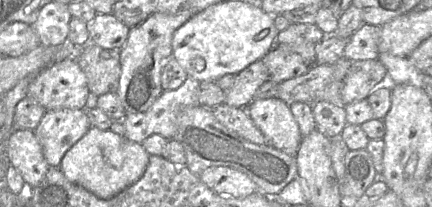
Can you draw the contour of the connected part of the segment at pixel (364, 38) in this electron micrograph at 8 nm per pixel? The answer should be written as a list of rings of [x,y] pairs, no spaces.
[[[363,24],[348,39],[344,57],[349,60],[372,60],[379,57],[380,27]]]

